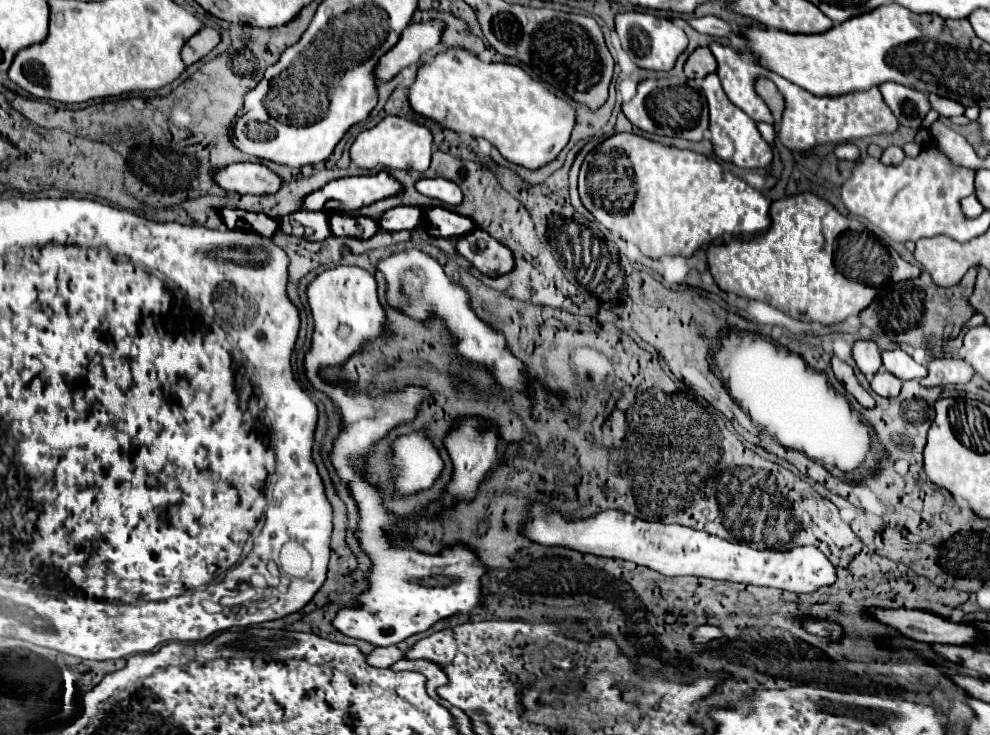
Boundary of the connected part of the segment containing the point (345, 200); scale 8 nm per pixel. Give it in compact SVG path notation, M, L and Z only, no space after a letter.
M380 171L378 175L364 177L342 177L330 181L320 191L314 191L306 197L304 207L308 211L324 211L324 213L342 213L352 209L362 209L370 203L376 203L386 197L394 197L404 191L398 179L394 179L388 171Z

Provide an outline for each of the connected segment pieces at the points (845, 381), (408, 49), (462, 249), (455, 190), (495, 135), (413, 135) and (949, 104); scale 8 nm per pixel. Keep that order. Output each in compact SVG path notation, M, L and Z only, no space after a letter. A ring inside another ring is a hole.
M834 355L834 357L832 357L832 369L834 369L836 379L846 387L846 391L848 391L850 395L854 395L854 397L858 399L858 403L862 403L864 407L872 407L872 405L874 405L872 395L858 383L858 379L856 379L856 375L854 375L854 371L852 371L852 367L850 367L848 363L840 361L840 359Z
M428 21L426 25L422 25L422 23L408 25L408 29L404 29L400 41L380 59L380 65L376 67L376 77L380 81L388 81L396 73L400 73L402 67L418 63L420 55L426 49L438 45L442 29L444 29L442 21Z
M482 229L468 233L468 237L460 237L456 241L456 249L488 277L500 277L514 269L514 253Z
M442 177L420 179L416 183L416 191L420 191L426 197L440 199L440 201L444 201L448 205L460 205L462 199L464 199L462 189L454 181L448 181L448 179L442 179Z
M448 49L440 53L432 63L420 65L416 81L410 87L408 101L416 113L440 121L446 129L472 137L484 137L500 151L506 161L526 167L530 171L554 161L558 153L568 145L570 133L576 125L576 107L570 97L558 97L547 83L533 78L520 65L484 63L466 49Z
M388 115L376 127L362 131L350 147L352 163L362 169L414 169L426 171L432 157L432 133L414 121Z
M930 95L930 105L934 111L938 111L940 115L944 117L958 117L958 115L964 115L964 105L960 105L958 101L954 99L948 99L948 97L940 97L940 95Z

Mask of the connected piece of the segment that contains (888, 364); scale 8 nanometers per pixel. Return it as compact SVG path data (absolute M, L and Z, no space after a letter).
M894 349L882 353L882 365L888 373L896 375L898 379L922 379L926 377L926 367L918 365L906 351Z

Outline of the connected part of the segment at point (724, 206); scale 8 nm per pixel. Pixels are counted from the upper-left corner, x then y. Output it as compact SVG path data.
M616 133L586 155L580 169L578 189L584 207L596 217L596 221L606 229L620 233L622 239L638 245L638 249L650 259L660 259L662 255L692 257L694 251L710 245L722 235L756 235L768 231L772 223L772 201L762 191L756 191L746 181L724 171L714 159L688 149L666 147L632 133Z

